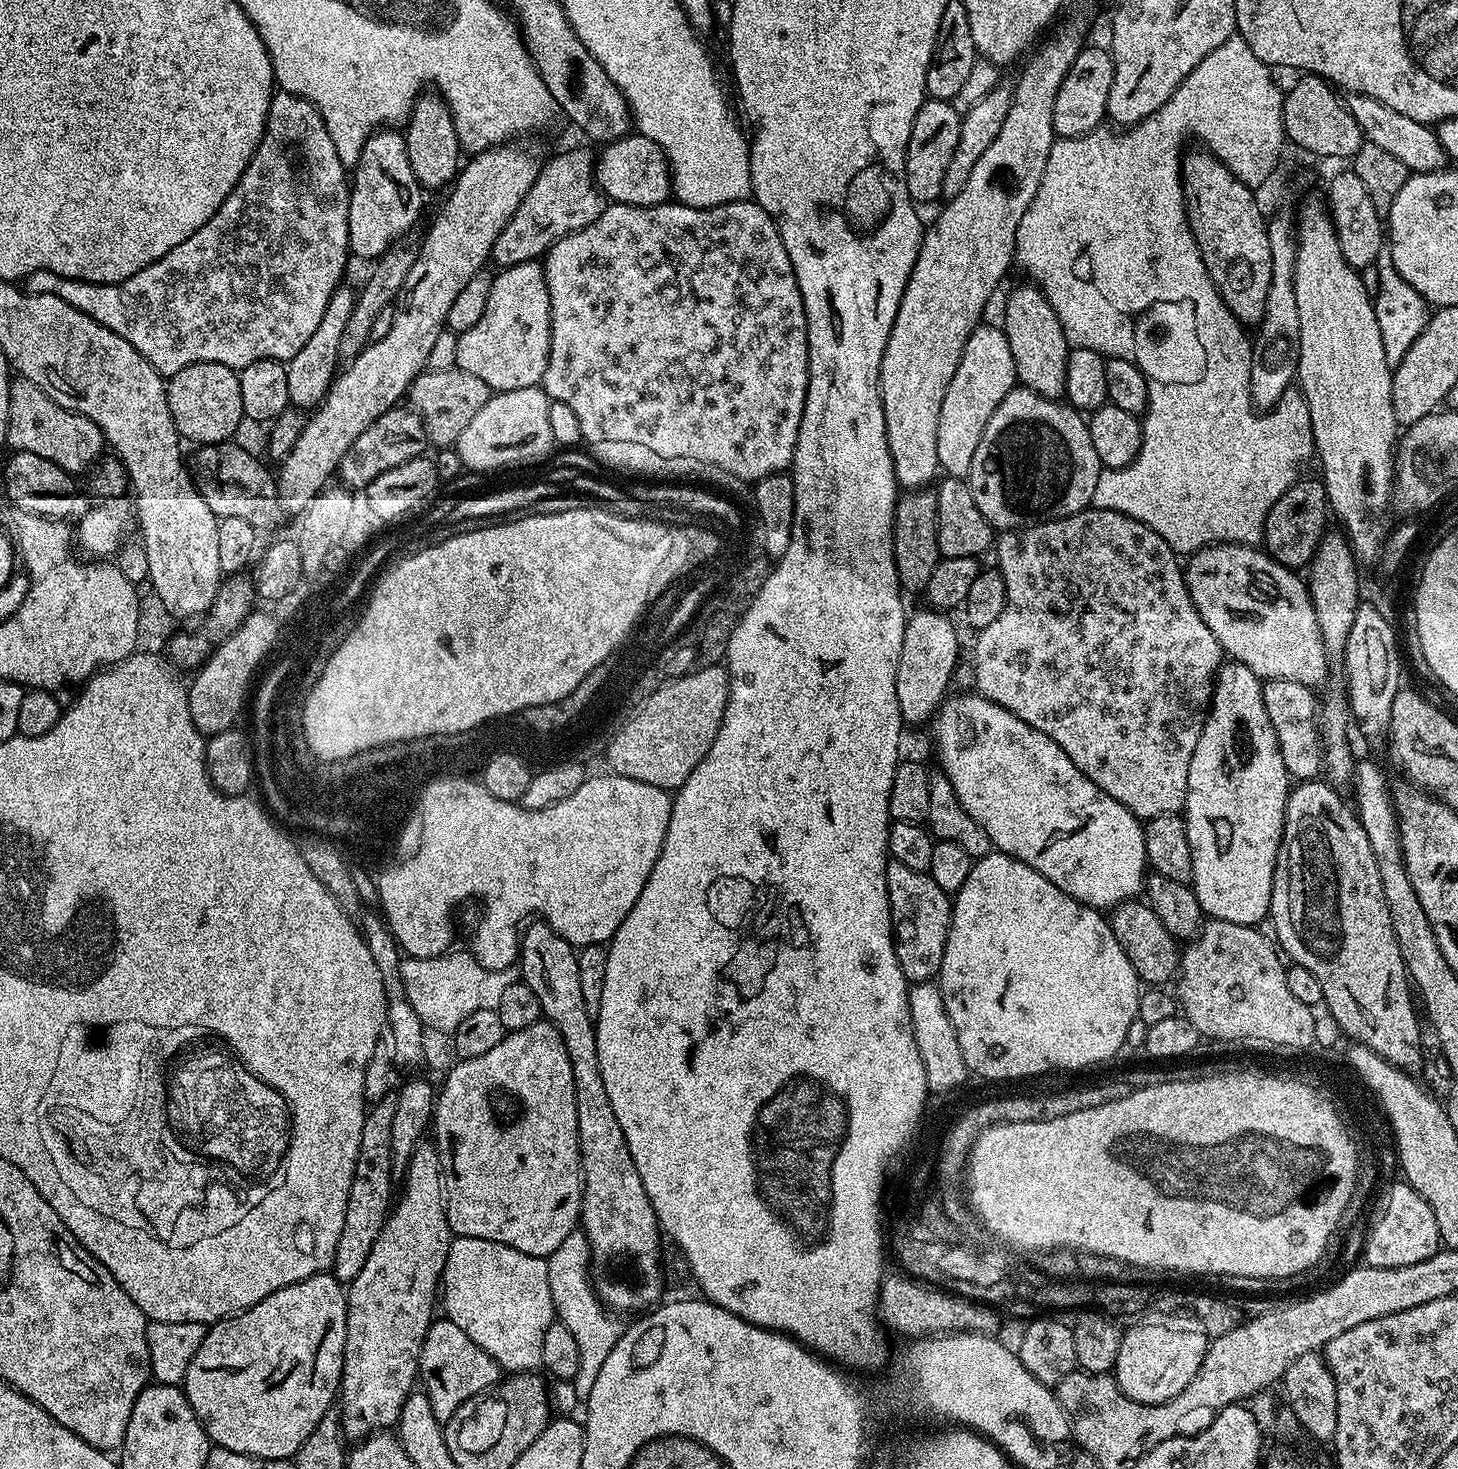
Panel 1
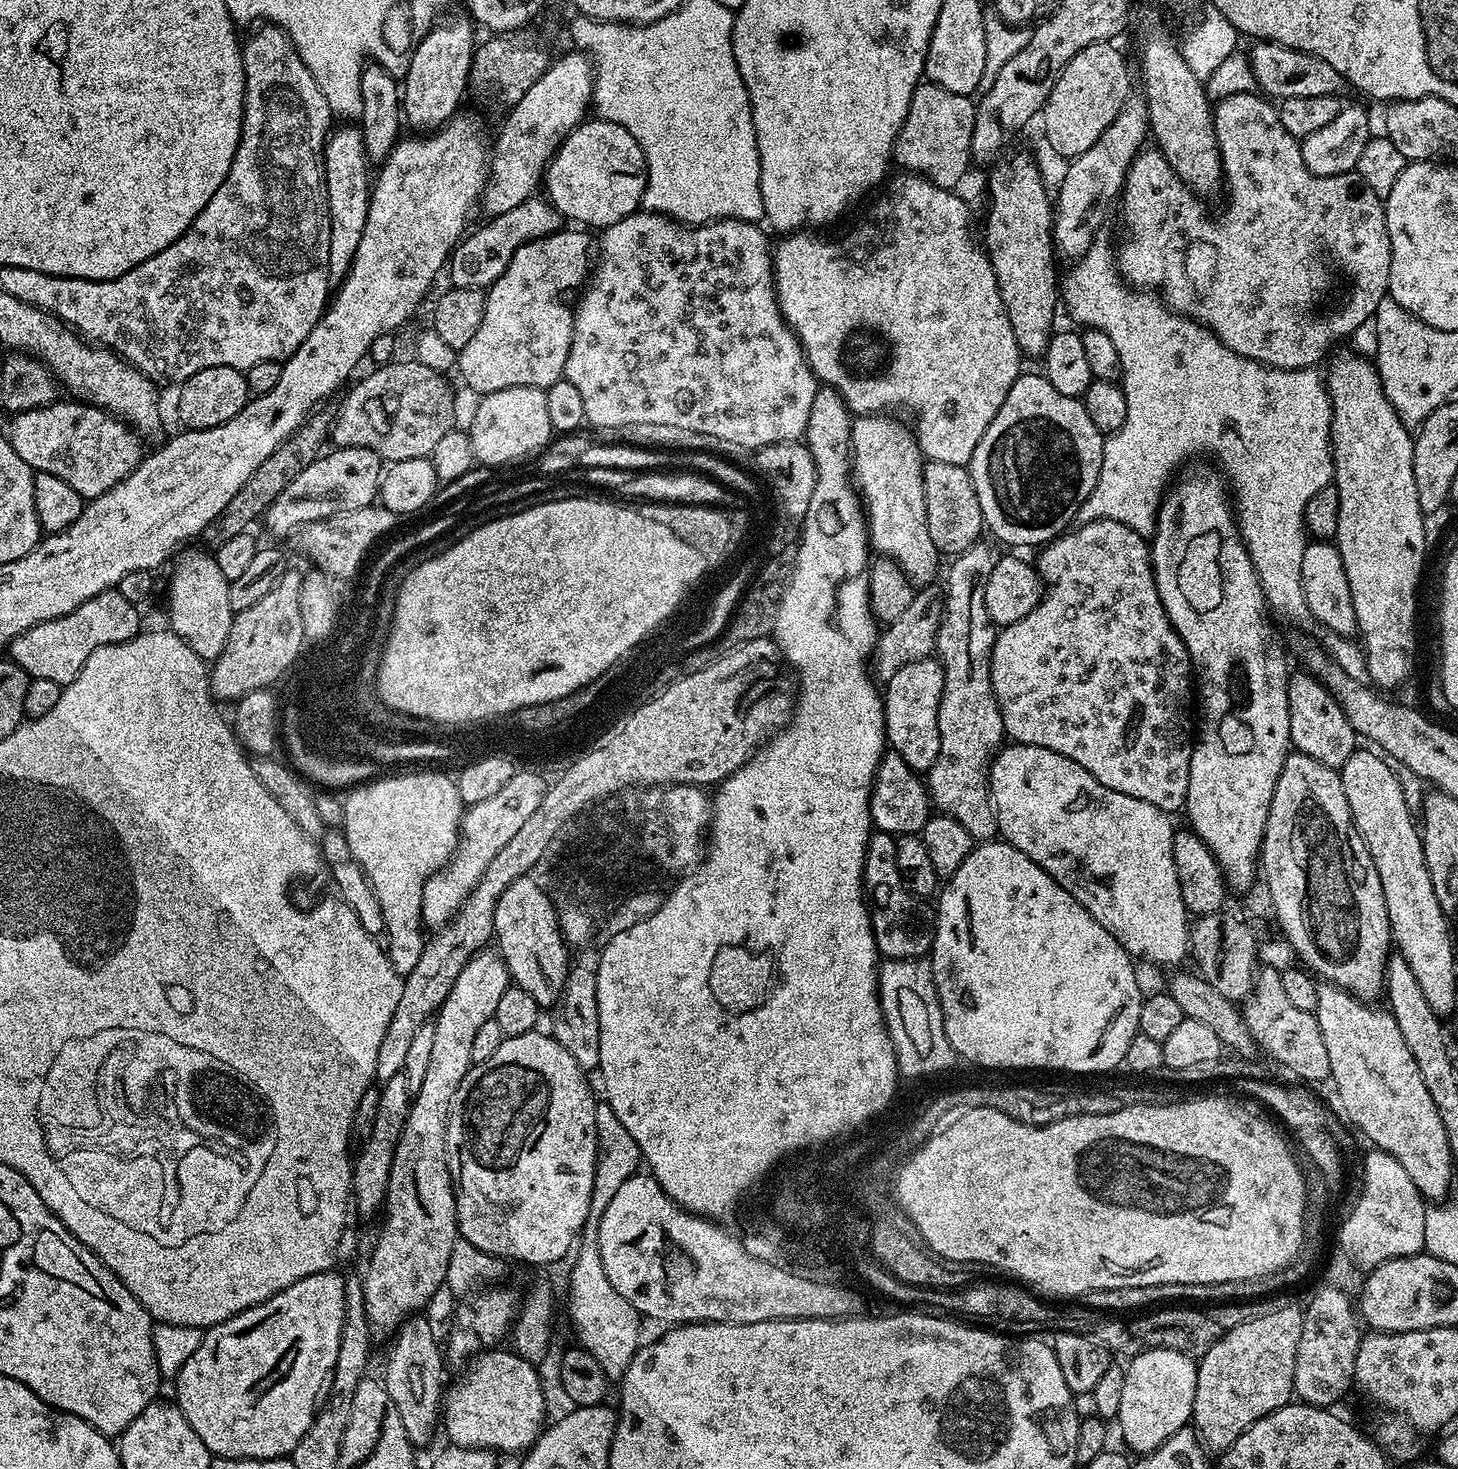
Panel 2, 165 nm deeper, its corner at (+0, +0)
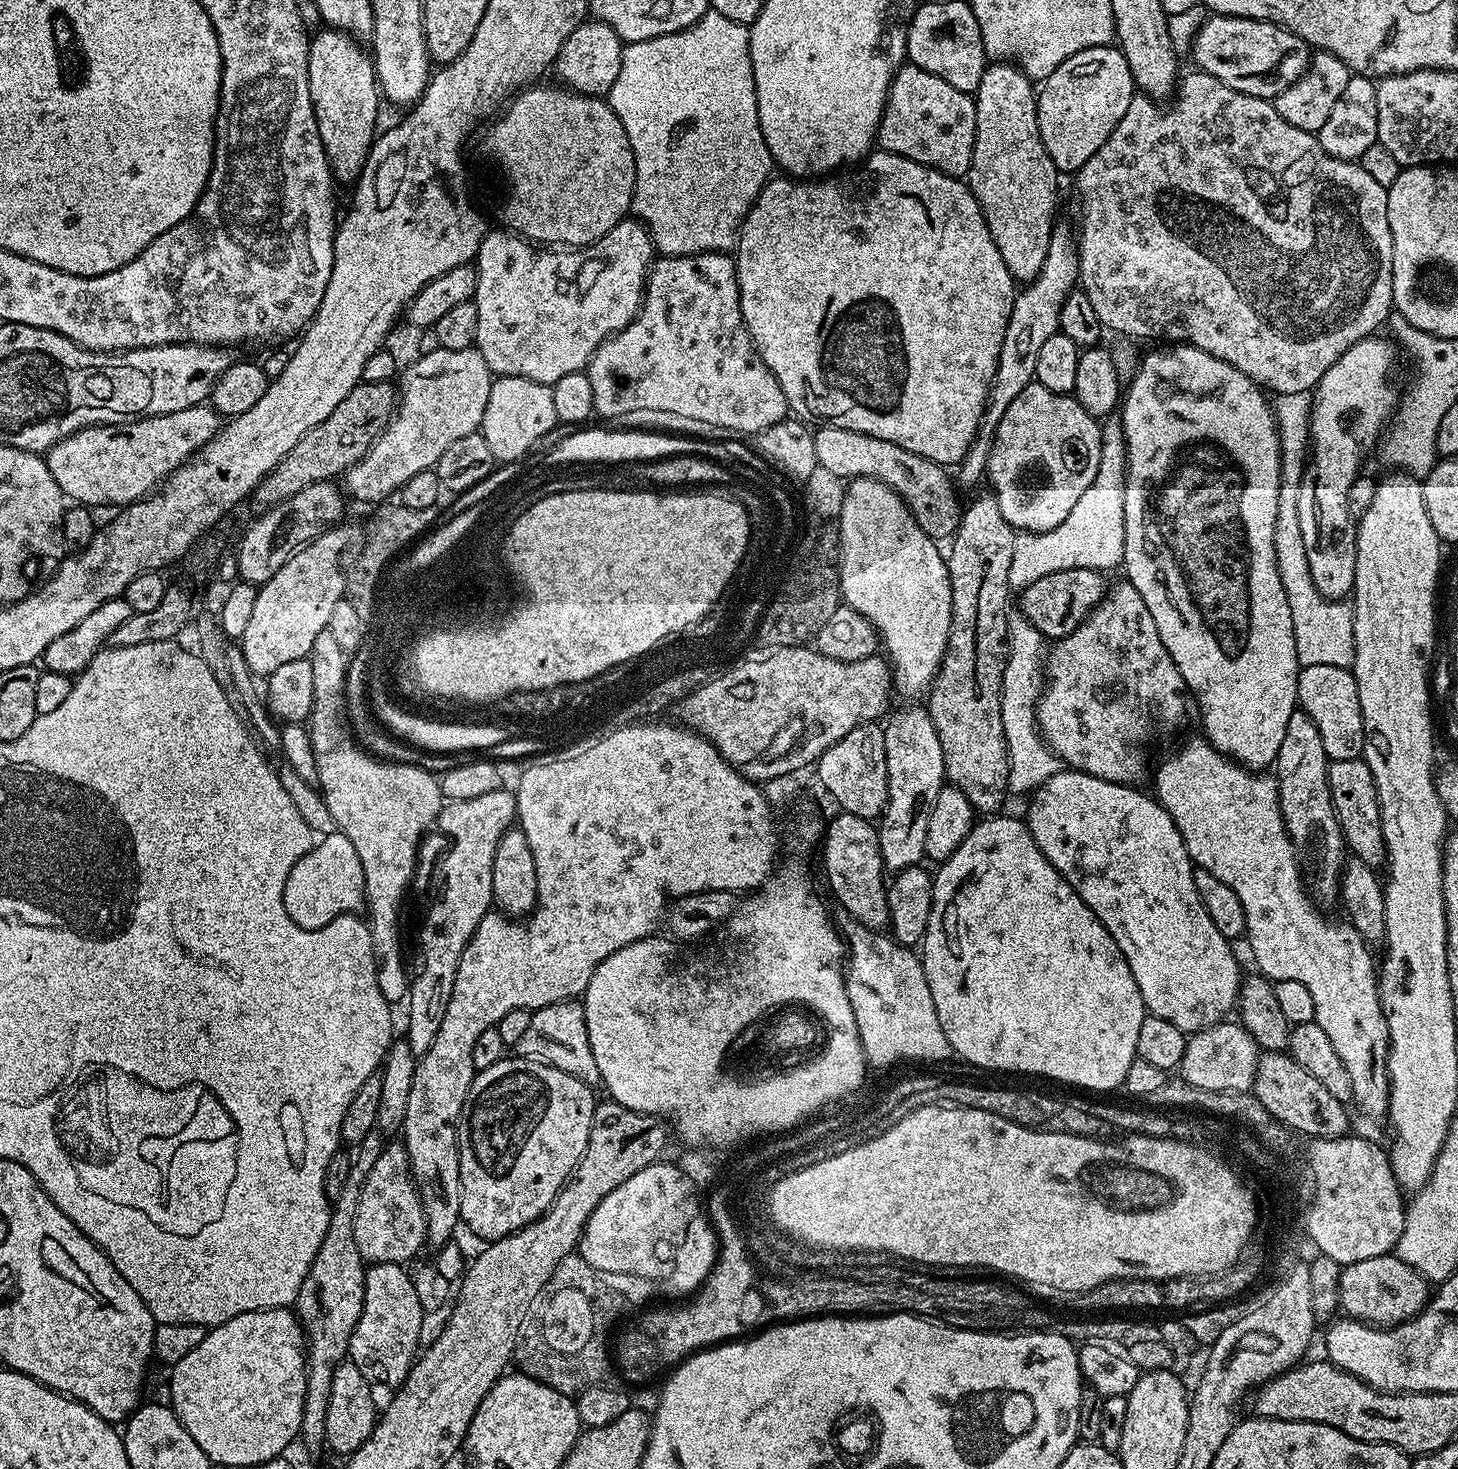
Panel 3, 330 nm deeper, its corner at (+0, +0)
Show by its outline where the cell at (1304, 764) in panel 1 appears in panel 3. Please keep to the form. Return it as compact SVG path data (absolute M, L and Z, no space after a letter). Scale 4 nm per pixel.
M1306 666L1298 674L1299 711L1304 712L1318 726L1322 737L1322 747L1326 749L1329 761L1359 760L1364 754L1364 723L1362 722L1362 702L1358 702L1358 682L1352 671L1338 666Z

